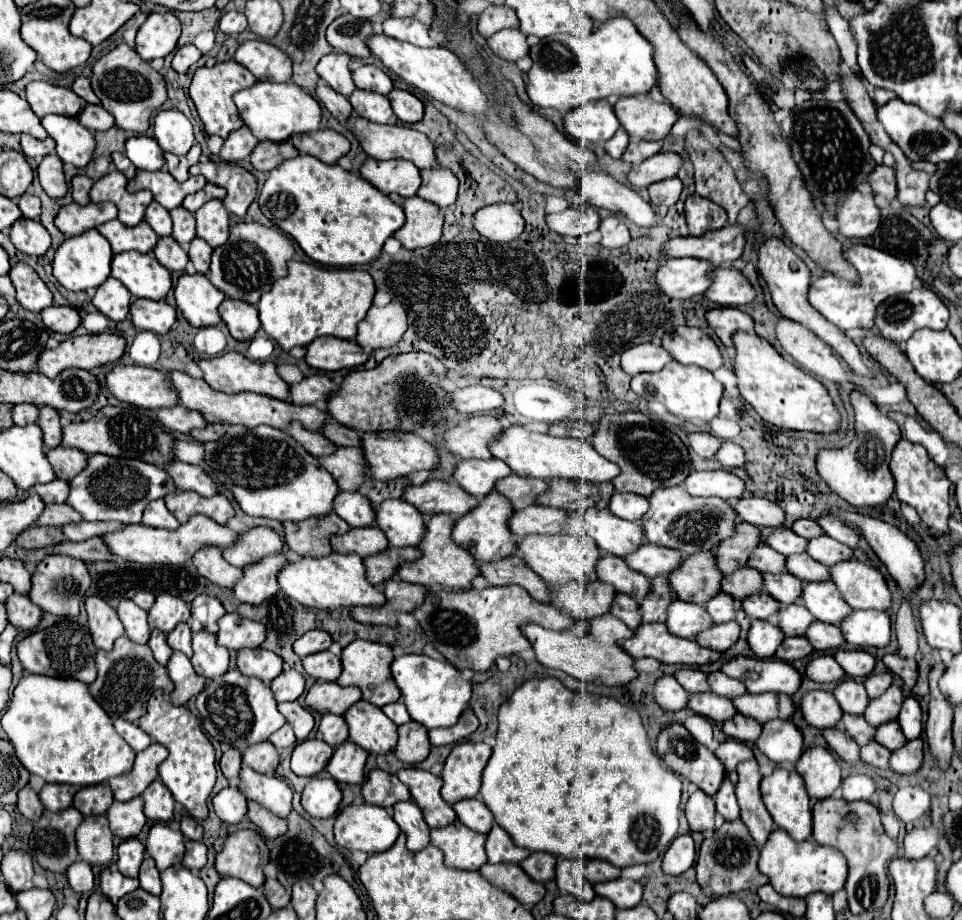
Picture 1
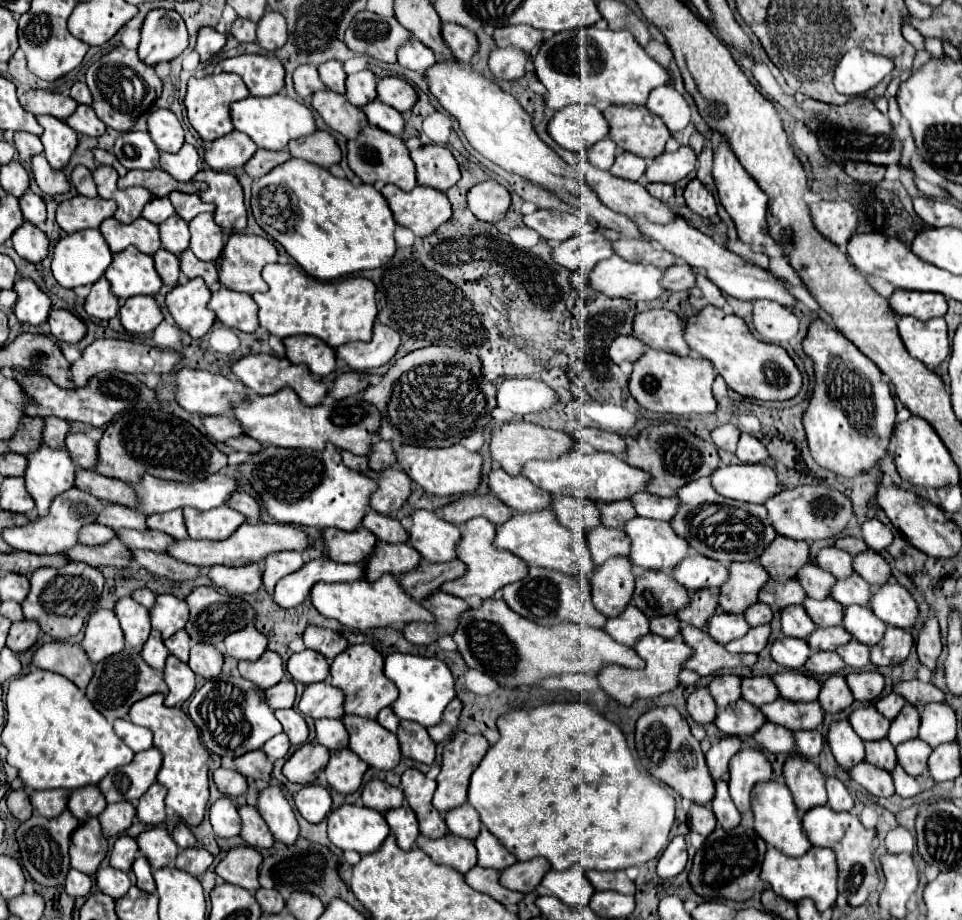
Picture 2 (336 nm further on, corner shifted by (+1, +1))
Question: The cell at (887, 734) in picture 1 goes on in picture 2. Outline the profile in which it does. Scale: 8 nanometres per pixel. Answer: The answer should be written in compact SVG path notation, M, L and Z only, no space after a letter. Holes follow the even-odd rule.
M920 739L904 741L896 747L898 763L904 767L908 775L924 775L930 753L932 753L932 747Z

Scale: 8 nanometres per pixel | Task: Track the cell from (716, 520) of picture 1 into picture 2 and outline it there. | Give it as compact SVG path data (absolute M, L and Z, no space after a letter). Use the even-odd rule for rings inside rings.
M710 477L696 479L678 491L682 507L670 521L672 529L684 537L694 553L716 559L724 565L732 561L758 561L764 547L776 537L774 527L768 523L768 513L764 505L752 505L736 499L722 497L714 491Z

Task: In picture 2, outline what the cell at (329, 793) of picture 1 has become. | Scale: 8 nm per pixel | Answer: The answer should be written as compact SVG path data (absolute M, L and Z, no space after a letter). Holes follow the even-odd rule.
M320 785L302 787L294 795L294 801L296 801L296 809L308 823L320 823L322 819L326 819L332 805L330 791Z

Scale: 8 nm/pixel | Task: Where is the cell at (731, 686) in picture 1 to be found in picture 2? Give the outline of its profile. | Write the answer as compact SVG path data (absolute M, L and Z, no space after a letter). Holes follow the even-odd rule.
M750 677L750 679L742 679L742 697L756 705L762 707L764 703L772 703L780 697L780 691L776 691L772 677Z

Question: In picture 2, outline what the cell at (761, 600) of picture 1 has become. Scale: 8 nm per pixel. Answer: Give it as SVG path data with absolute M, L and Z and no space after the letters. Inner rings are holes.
M792 605L792 607L782 609L782 631L784 631L784 635L806 639L814 629L816 629L816 625L812 623L812 619L808 619L802 605Z

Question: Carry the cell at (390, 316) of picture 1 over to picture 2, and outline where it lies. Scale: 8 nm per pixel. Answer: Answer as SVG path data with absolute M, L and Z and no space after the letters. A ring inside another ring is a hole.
M382 323L374 325L374 335L368 343L356 341L336 347L336 357L354 371L368 371L388 363L400 345L400 335Z

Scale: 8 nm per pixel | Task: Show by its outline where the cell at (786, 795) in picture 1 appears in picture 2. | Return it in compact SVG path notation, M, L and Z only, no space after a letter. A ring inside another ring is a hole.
M766 781L766 783L756 783L752 789L752 813L754 813L754 831L772 847L782 851L788 857L800 857L804 855L812 845L802 829L798 809L792 801L792 795L786 785L780 785L776 781Z

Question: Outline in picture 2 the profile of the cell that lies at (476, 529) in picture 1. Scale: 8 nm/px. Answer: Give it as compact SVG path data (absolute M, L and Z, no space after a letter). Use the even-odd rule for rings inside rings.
M550 509L536 511L536 513L516 513L516 515L512 515L510 521L506 521L504 525L498 527L494 545L518 555L528 565L548 567L548 569L560 571L564 575L592 577L592 571L596 565L592 563L585 537L586 531L592 531L592 529L584 529L582 525L576 525L576 523L570 527L562 527Z

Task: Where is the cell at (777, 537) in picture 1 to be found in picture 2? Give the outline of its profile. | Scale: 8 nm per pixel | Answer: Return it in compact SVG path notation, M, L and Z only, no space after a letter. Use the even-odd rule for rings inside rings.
M838 547L820 549L820 553L818 553L818 557L816 557L818 565L820 565L824 571L836 575L836 579L846 579L848 575L854 573L852 559L854 559L854 557L852 557L850 553L842 551L842 549L838 549Z

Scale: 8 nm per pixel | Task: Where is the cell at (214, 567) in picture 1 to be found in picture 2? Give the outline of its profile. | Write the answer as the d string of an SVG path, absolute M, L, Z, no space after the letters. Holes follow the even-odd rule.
M250 563L244 567L210 567L208 577L230 595L246 595L254 593L262 587L262 565Z

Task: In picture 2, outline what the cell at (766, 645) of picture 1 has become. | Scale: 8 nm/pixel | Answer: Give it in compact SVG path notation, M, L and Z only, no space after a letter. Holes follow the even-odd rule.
M782 637L778 641L772 643L770 647L772 651L772 659L786 667L786 669L802 669L808 655L810 655L810 647L804 639L794 639L794 637Z

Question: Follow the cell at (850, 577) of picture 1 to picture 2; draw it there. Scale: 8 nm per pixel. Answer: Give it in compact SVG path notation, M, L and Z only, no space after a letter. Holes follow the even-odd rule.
M890 581L876 591L876 595L870 601L870 609L886 625L900 629L912 629L918 619L916 601L908 593L908 589L904 589L896 581Z

